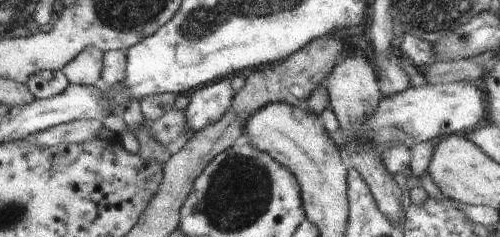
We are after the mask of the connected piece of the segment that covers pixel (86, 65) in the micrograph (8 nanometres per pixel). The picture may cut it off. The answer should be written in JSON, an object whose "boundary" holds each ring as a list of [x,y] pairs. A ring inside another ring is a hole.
{"boundary":[[[87,47],[77,54],[75,59],[62,67],[70,85],[96,85],[101,84],[101,69],[104,52],[97,47]]]}

